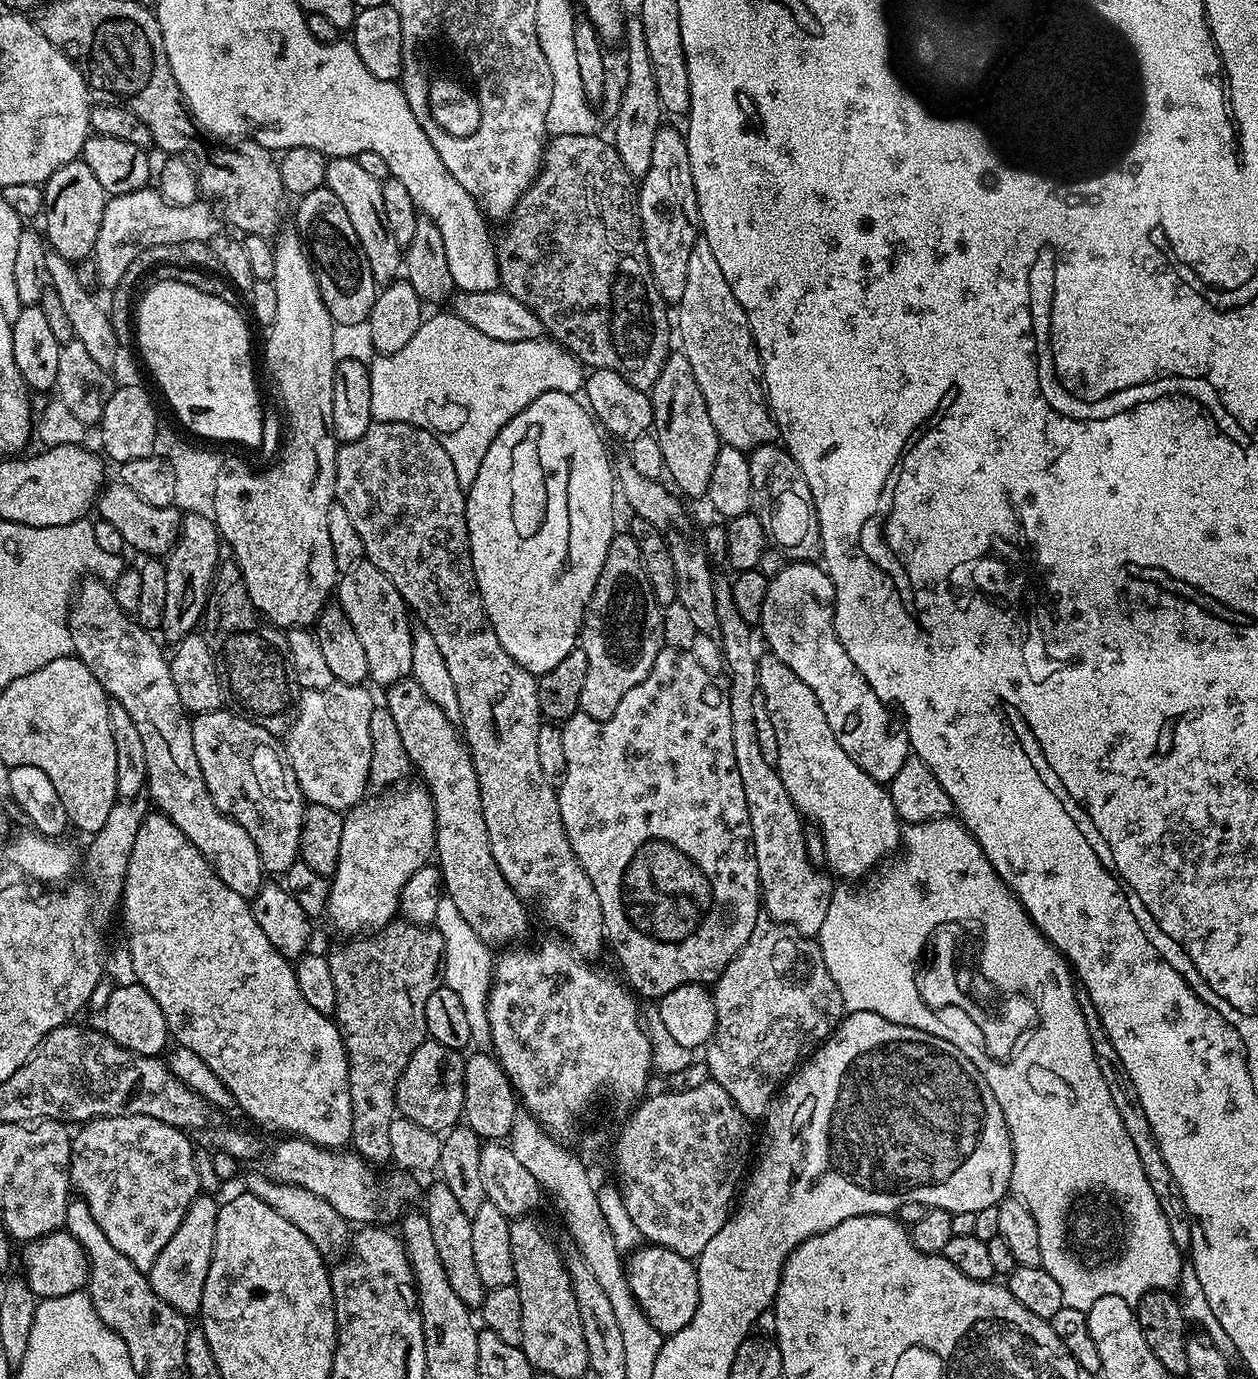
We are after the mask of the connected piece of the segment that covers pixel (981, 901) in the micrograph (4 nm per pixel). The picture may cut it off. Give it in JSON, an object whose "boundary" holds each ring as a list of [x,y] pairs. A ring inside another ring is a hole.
{"boundary":[[[945,818],[907,825],[902,832],[903,852],[904,856],[897,855],[895,858],[889,859],[867,881],[869,884],[866,888],[851,892],[848,888],[837,887],[832,893],[830,910],[826,910],[826,918],[818,933],[818,943],[824,955],[826,970],[830,970],[830,978],[834,978],[834,986],[838,986],[838,990],[842,994],[845,1009],[848,1012],[878,1014],[898,1026],[910,1026],[914,1030],[922,1030],[926,1034],[934,1034],[938,1038],[949,1040],[954,1046],[958,1046],[958,1050],[962,1054],[966,1054],[966,1058],[970,1058],[970,1062],[974,1062],[974,1066],[978,1066],[982,1078],[986,1078],[986,1086],[990,1086],[990,1090],[994,1090],[994,1098],[1000,1100],[1000,1109],[1006,1118],[1006,1126],[1012,1143],[1011,1195],[1024,1203],[1030,1210],[1034,1222],[1038,1222],[1038,1246],[1042,1250],[1040,1267],[1045,1268],[1055,1278],[1058,1286],[1062,1286],[1064,1306],[1087,1313],[1090,1306],[1094,1306],[1094,1302],[1098,1302],[1098,1298],[1106,1298],[1108,1294],[1114,1294],[1128,1304],[1136,1306],[1149,1294],[1175,1289],[1180,1281],[1186,1260],[1185,1257],[1184,1259],[1180,1257],[1183,1256],[1182,1250],[1176,1245],[1174,1238],[1170,1238],[1170,1226],[1166,1226],[1166,1214],[1162,1214],[1162,1206],[1158,1206],[1158,1197],[1154,1195],[1150,1181],[1142,1171],[1142,1161],[1138,1158],[1138,1150],[1134,1150],[1134,1142],[1130,1142],[1130,1134],[1126,1134],[1126,1126],[1122,1126],[1122,1117],[1110,1099],[1110,1090],[1106,1087],[1105,1079],[1102,1078],[1102,1070],[1098,1070],[1098,1058],[1094,1058],[1090,1030],[1086,1030],[1086,1018],[1078,1006],[1077,985],[1074,983],[1074,976],[1069,965],[1063,957],[1053,962],[1052,968],[1043,977],[1045,978],[1044,985],[1039,986],[1033,996],[1002,996],[1002,994],[1030,994],[1035,990],[1032,985],[1038,985],[1036,983],[1042,979],[1042,972],[1037,968],[1033,969],[1030,964],[1032,956],[1030,954],[1024,956],[1024,948],[1020,950],[1018,944],[1012,942],[1012,938],[1004,938],[1004,936],[1014,936],[1014,930],[1008,930],[1008,934],[1004,934],[1006,932],[1004,920],[1000,920],[1000,924],[996,924],[996,920],[992,920],[992,924],[988,924],[990,914],[992,916],[1012,916],[1012,910],[1014,910],[1014,916],[1016,916],[1016,907],[1020,905],[1016,895],[1005,886],[1003,878],[997,874],[994,866],[990,866],[986,854],[978,846],[974,837],[964,829],[964,825],[960,823],[959,819]],[[954,920],[978,922],[980,926],[986,928],[986,942],[988,944],[986,944],[982,972],[970,984],[970,988],[964,992],[964,996],[919,996],[913,989],[914,964],[918,959],[918,954],[932,940],[932,936],[936,934],[938,928],[948,926],[948,922],[954,922]],[[944,1016],[956,1016],[957,1022],[964,1024],[964,1028],[955,1028],[950,1021],[944,1020]]]}

